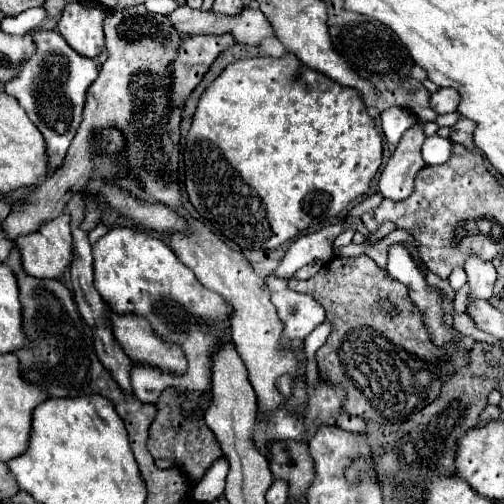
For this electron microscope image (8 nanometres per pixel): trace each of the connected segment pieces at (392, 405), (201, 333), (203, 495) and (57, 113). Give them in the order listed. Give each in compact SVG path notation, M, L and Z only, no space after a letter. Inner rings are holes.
M368 255L360 257L332 257L324 267L310 279L290 279L288 285L298 291L312 295L326 311L326 321L332 325L332 333L328 335L326 343L316 351L318 373L322 381L330 381L334 385L344 387L346 399L342 407L350 415L358 415L364 419L374 419L378 423L404 423L412 413L420 411L422 407L430 405L434 399L440 397L442 385L446 385L454 375L458 375L464 367L468 367L468 351L458 351L454 357L442 357L442 349L430 341L430 333L426 331L424 317L418 307L410 301L408 287L400 281L394 281L386 271L382 271ZM378 299L388 299L398 305L398 315L388 317L382 315L376 307Z
M112 227L104 237L100 237L92 245L92 255L94 255L94 287L98 287L98 293L102 295L102 299L116 313L140 313L140 315L144 315L150 321L150 325L154 327L154 331L158 331L158 335L162 335L164 339L168 339L172 343L180 343L184 347L186 359L190 359L190 367L188 367L184 377L162 373L158 369L144 367L144 365L134 365L132 375L130 375L134 397L142 403L156 403L160 393L166 387L176 387L176 389L182 389L190 395L190 399L186 401L186 411L192 409L194 399L198 399L198 395L202 391L210 391L210 355L212 355L214 347L218 345L218 333L214 333L214 329L212 329L212 319L220 319L228 325L228 313L230 313L228 303L218 293L202 287L202 283L174 255L174 251L162 239L152 237L148 233L140 233L140 231L134 231L130 227Z
M222 456L222 459L218 459L210 467L210 471L206 471L202 481L192 489L192 497L202 503L212 503L218 497L222 497L225 491L226 473L228 473L228 463Z
M38 31L34 33L34 41L36 55L24 63L16 79L6 83L6 93L18 99L22 109L26 109L30 121L44 135L48 171L56 173L64 163L66 151L76 135L78 125L82 123L86 89L96 81L100 69L92 59L76 53L56 31Z

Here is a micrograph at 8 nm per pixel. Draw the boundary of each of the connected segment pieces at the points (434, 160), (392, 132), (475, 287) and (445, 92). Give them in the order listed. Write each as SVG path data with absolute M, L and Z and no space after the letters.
M432 135L432 137L426 137L426 141L422 145L422 159L426 165L440 165L450 157L450 151L452 151L450 139Z
M392 107L390 111L384 111L380 115L380 121L382 121L382 131L384 131L388 143L398 145L404 131L410 129L410 125L414 121L414 115L410 111L402 111L398 107Z
M470 257L464 269L466 269L466 275L468 275L468 285L470 285L468 299L470 301L490 299L492 287L494 287L494 281L496 281L496 269L494 269L494 265Z
M446 87L446 89L438 89L432 99L430 99L430 107L436 111L436 113L452 113L456 111L460 103L460 93L452 87Z

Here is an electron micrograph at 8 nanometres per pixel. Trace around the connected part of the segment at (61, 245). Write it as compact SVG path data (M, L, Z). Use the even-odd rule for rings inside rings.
M70 217L46 221L38 231L16 237L14 243L28 275L58 279L72 259Z

